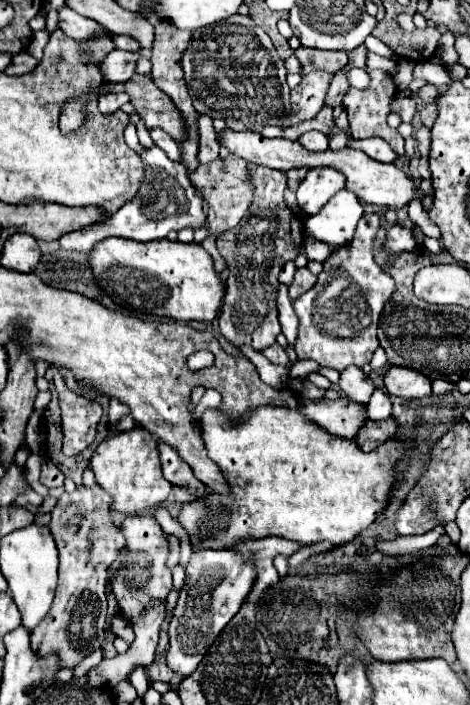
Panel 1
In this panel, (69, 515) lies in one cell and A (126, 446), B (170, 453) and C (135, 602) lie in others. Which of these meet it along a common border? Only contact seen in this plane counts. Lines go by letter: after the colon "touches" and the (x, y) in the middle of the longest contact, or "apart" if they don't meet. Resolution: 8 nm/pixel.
A: touches (107, 494)
B: apart
C: touches (124, 539)

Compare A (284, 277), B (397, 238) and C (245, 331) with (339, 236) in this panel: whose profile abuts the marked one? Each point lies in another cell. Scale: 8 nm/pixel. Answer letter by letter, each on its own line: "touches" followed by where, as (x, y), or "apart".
A: apart
B: apart
C: touches (302, 226)

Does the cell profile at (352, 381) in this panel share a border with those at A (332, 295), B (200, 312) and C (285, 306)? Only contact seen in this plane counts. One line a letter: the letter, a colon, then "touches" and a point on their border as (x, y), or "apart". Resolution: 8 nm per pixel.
A: touches (350, 366)
B: apart
C: apart

